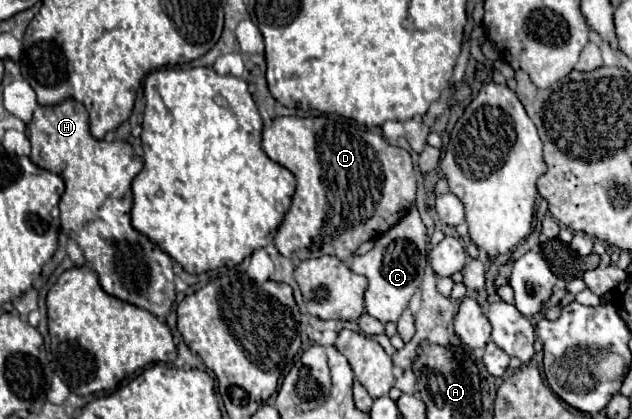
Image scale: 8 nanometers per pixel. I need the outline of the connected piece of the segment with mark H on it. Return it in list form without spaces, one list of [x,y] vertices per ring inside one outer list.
[[[67,100],[57,106],[39,106],[33,122],[29,124],[29,140],[31,140],[31,160],[49,170],[55,172],[63,178],[65,182],[65,192],[59,200],[61,208],[61,230],[79,244],[83,250],[87,264],[99,274],[99,284],[101,288],[127,302],[133,306],[139,306],[157,318],[165,318],[175,302],[175,272],[173,272],[173,260],[169,254],[165,254],[155,242],[151,242],[145,234],[137,232],[131,226],[131,206],[133,206],[133,196],[131,196],[131,182],[133,178],[141,172],[143,168],[143,158],[137,156],[131,148],[131,144],[123,140],[95,140],[89,134],[89,124],[87,124],[87,112],[83,104],[75,100]]]

